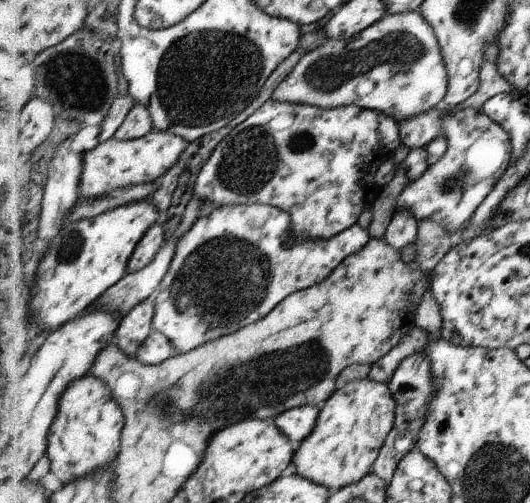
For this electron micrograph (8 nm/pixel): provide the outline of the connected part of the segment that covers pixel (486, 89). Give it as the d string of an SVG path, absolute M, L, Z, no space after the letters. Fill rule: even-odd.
M484 59L482 66L480 66L480 73L480 90L470 96L470 99L467 99L465 103L459 103L456 109L474 108L481 111L484 102L490 100L492 96L514 90L514 86L498 73L495 60Z

